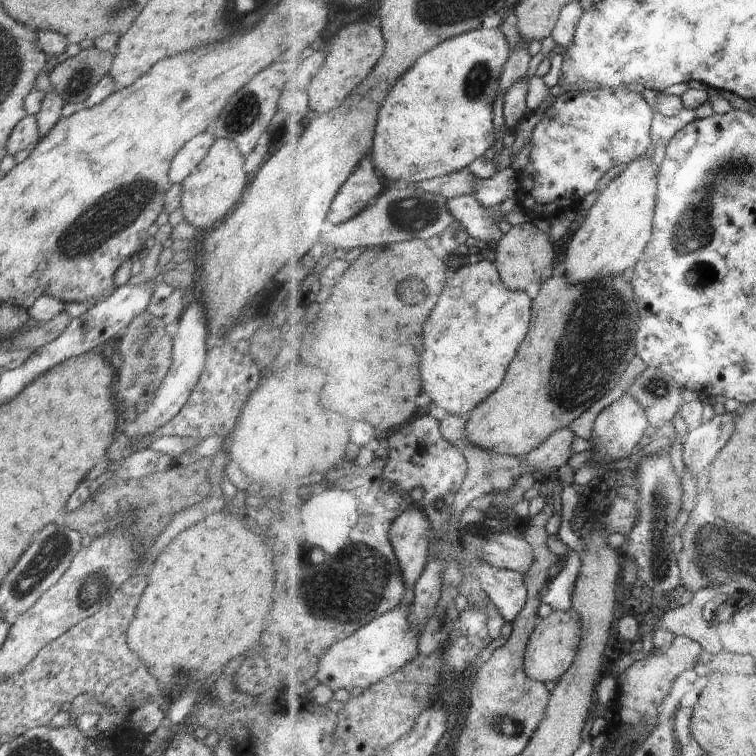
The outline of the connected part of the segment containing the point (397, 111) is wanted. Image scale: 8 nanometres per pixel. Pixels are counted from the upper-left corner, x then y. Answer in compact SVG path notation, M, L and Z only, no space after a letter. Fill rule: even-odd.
M499 27L462 34L430 50L430 54L424 54L418 64L396 82L381 107L372 155L383 175L395 182L402 180L409 185L420 185L469 169L472 162L484 157L499 138L494 106L501 92L501 78L511 57L510 42Z

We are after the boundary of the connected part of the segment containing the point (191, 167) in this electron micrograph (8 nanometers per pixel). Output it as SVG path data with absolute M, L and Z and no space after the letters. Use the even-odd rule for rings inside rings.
M205 131L186 142L172 160L169 169L170 183L184 183L184 180L196 170L196 166L204 160L215 140L210 131Z

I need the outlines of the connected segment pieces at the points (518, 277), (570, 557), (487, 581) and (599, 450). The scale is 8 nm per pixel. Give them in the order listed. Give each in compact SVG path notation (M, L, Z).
M533 222L516 225L499 240L496 262L506 286L512 290L526 290L532 282L542 282L546 266L554 262L554 244L549 234L538 230Z
M569 549L564 565L563 570L554 572L549 590L542 598L542 603L549 605L552 612L567 612L574 608L573 596L583 568L583 558L576 550Z
M482 563L477 568L477 574L504 623L514 625L528 598L522 574L513 569L497 568L491 563Z
M626 392L621 400L602 411L596 420L594 434L591 438L596 439L593 448L596 455L593 460L601 464L605 460L620 460L620 458L634 454L634 450L638 449L651 426L647 408L632 392Z

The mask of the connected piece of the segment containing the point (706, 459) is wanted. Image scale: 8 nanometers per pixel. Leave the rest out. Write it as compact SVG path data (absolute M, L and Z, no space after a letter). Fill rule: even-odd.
M734 414L715 416L713 420L687 435L684 443L684 463L697 475L706 468L710 469L710 464L730 442L734 432L736 432Z

